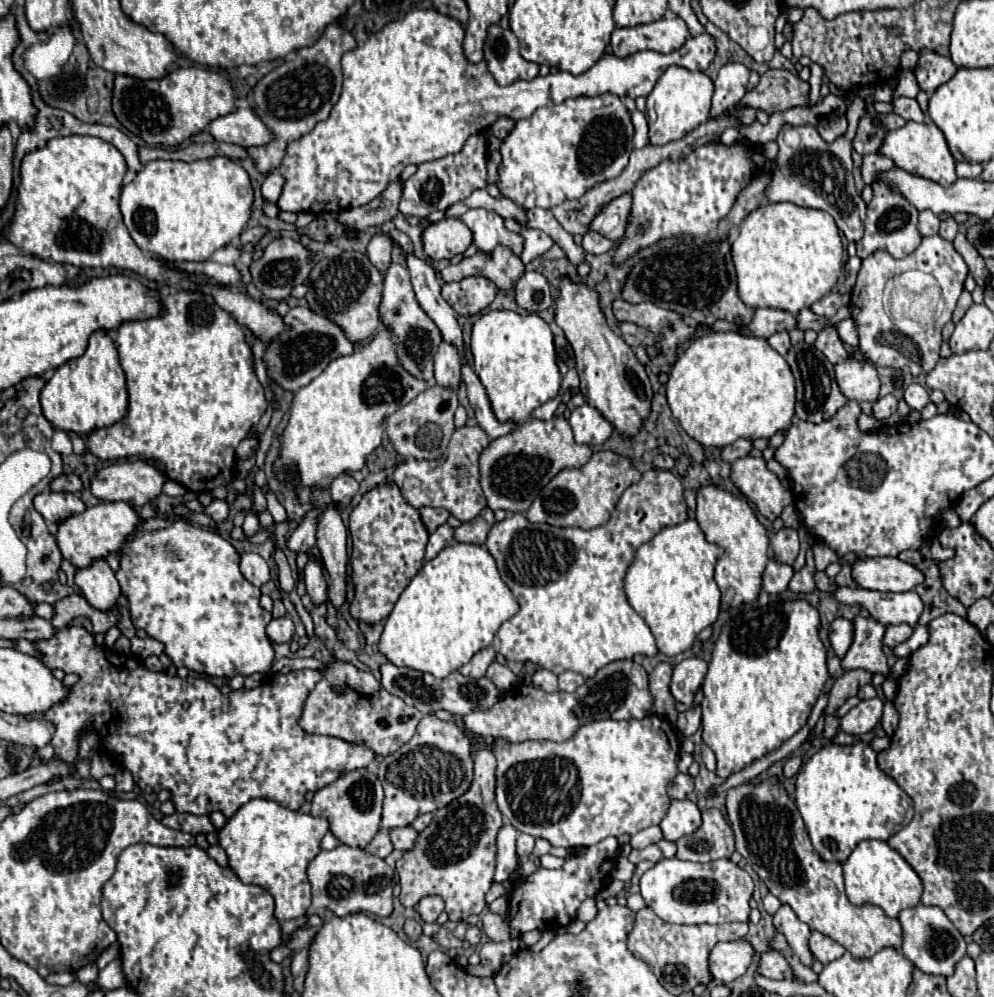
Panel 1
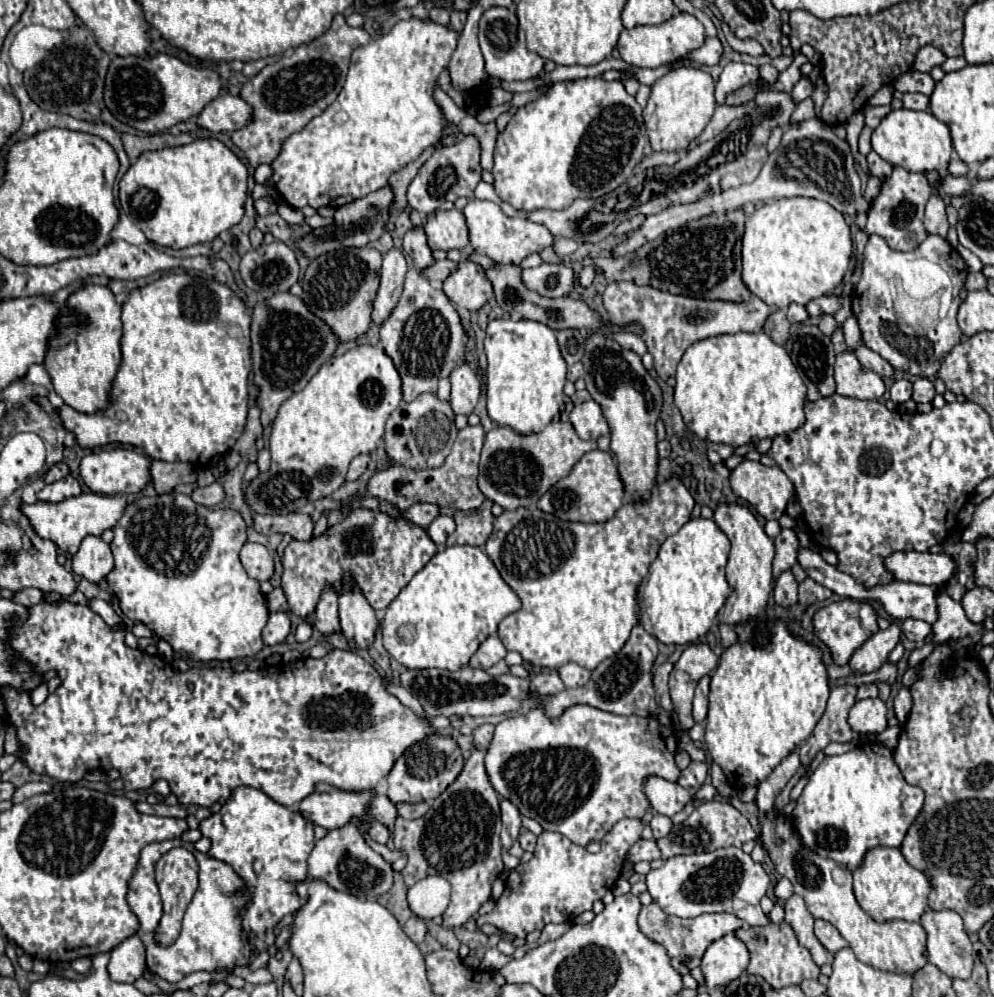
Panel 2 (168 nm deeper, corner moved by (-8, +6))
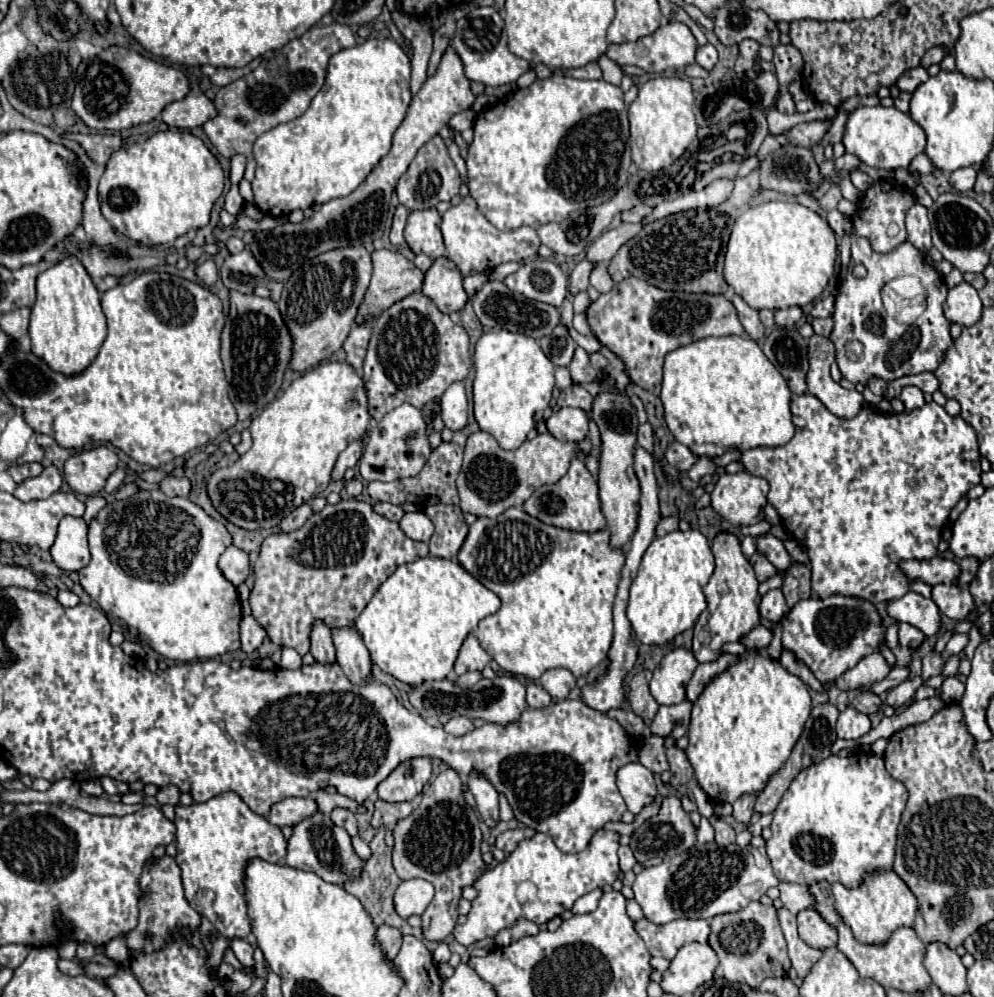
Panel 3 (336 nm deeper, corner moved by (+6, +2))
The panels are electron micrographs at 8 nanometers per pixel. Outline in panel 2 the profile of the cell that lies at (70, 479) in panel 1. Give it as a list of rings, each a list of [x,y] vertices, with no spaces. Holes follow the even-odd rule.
[[[59,462],[59,464],[55,464],[55,466],[45,474],[45,482],[51,484],[51,482],[55,482],[55,480],[61,480],[63,476],[69,476],[69,474],[71,474],[69,466],[67,466],[65,462]]]

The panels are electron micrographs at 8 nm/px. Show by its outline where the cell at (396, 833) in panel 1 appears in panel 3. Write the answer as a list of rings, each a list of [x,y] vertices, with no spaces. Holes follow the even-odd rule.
[[[317,790],[315,802],[317,802],[317,808],[325,814],[331,814],[333,808],[349,808],[351,812],[363,812],[363,808],[355,800],[349,800],[341,794],[329,794],[327,790]]]

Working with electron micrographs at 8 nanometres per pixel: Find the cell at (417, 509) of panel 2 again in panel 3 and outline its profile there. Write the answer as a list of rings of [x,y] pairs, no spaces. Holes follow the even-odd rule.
[[[375,502],[375,504],[373,504],[373,510],[375,510],[377,514],[381,514],[381,516],[385,516],[387,520],[393,520],[393,522],[399,522],[401,516],[405,514],[399,506],[389,504],[389,502]]]

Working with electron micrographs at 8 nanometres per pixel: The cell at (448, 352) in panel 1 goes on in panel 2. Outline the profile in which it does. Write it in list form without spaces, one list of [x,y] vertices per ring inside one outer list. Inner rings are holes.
[[[461,364],[453,368],[449,380],[451,380],[451,406],[455,414],[471,414],[481,392],[477,374],[471,370],[471,366]]]

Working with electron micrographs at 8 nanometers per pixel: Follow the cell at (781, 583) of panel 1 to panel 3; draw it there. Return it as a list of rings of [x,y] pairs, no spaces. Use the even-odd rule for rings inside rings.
[[[769,590],[761,598],[761,604],[759,604],[761,618],[765,618],[769,622],[779,622],[787,612],[789,612],[789,608],[785,604],[785,598],[783,598],[781,590]]]

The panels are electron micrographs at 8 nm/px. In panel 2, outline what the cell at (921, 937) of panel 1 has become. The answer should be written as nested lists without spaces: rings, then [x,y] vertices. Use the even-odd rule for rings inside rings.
[[[927,908],[921,916],[921,926],[927,932],[927,944],[925,944],[925,956],[929,964],[935,964],[943,974],[949,978],[969,978],[973,968],[973,956],[971,956],[971,940],[967,932],[963,930],[963,920],[957,912],[951,910],[931,910]]]

